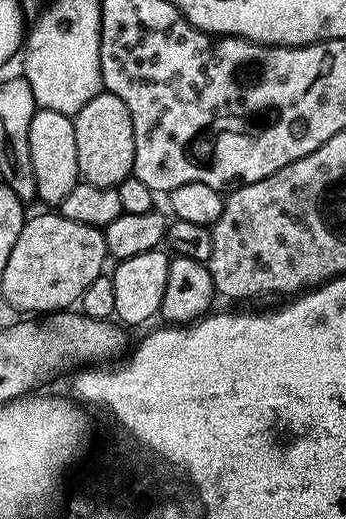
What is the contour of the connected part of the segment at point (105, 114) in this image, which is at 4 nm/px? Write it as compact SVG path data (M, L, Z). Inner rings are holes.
M105 91L97 93L80 111L73 114L74 130L76 131L76 163L78 176L85 184L96 187L117 187L126 177L134 172L134 156L136 155L136 139L132 131L132 115L128 115L128 107L124 99Z

